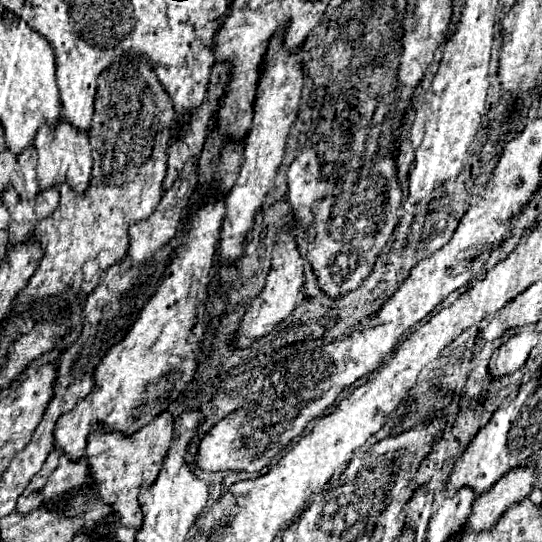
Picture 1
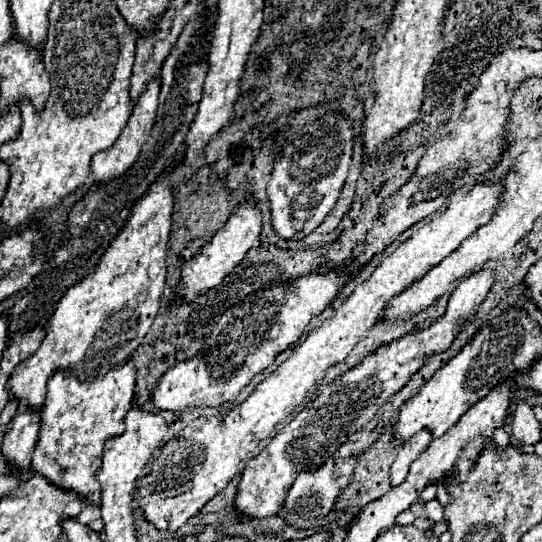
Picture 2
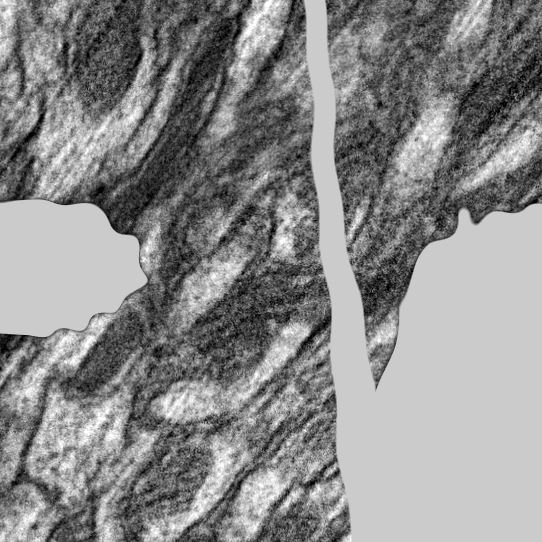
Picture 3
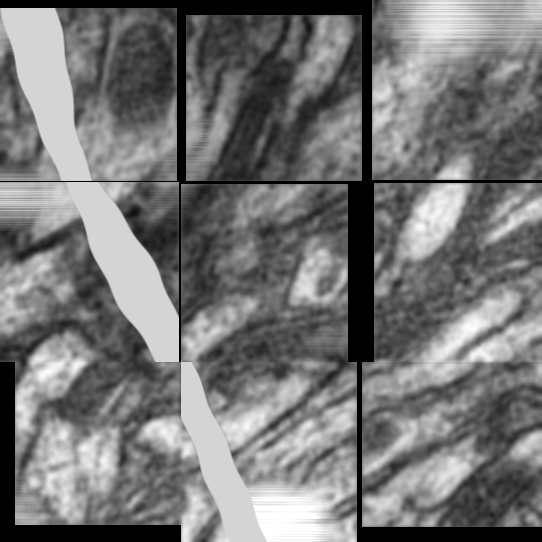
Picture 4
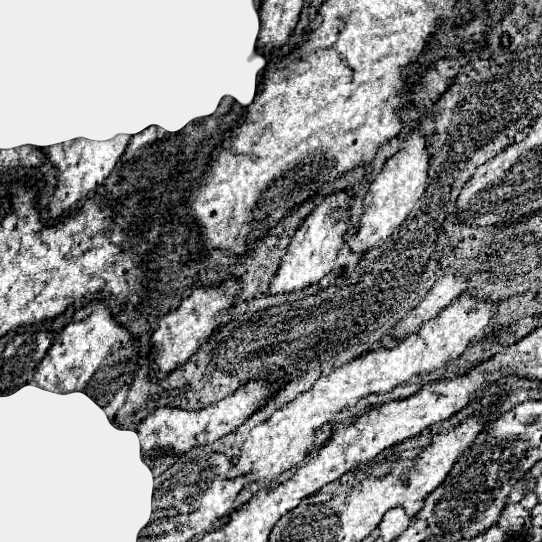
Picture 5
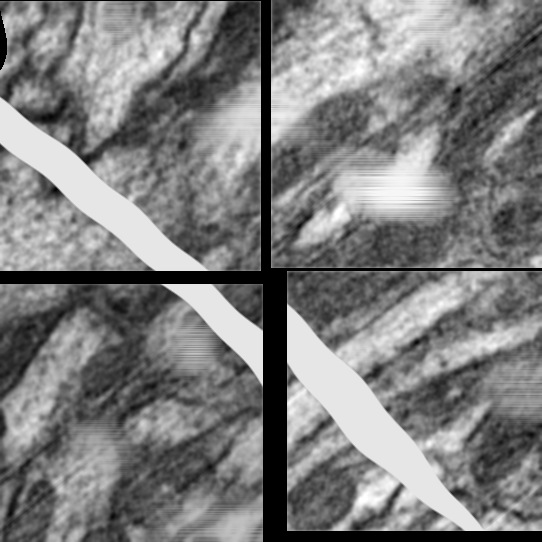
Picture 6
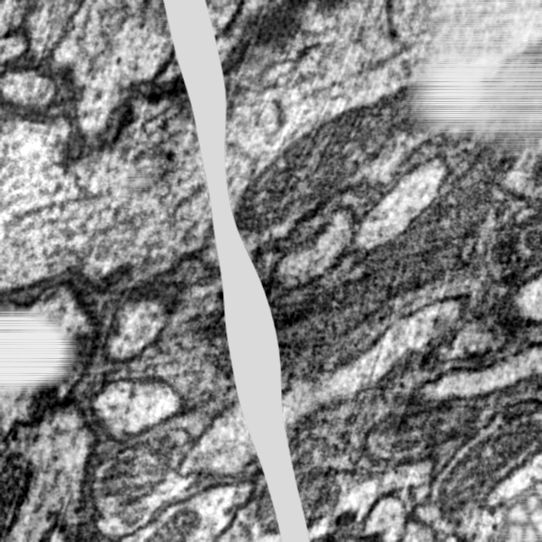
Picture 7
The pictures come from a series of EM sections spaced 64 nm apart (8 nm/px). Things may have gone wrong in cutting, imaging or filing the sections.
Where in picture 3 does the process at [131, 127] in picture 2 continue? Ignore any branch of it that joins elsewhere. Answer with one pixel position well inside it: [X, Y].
[129, 160]

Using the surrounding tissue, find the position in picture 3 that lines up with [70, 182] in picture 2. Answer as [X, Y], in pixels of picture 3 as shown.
[80, 187]

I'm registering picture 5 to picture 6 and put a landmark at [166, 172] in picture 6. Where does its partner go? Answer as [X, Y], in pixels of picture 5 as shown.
[148, 222]

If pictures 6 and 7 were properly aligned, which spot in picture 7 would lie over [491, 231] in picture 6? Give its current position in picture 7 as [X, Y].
[496, 255]

